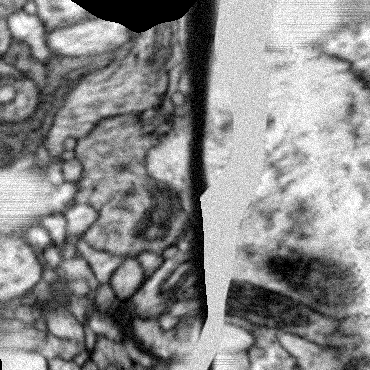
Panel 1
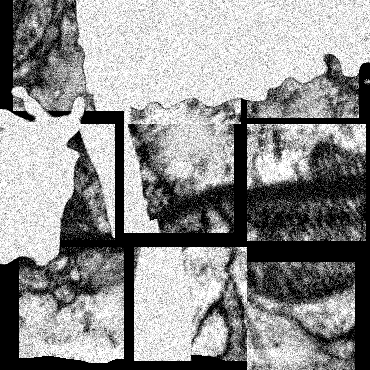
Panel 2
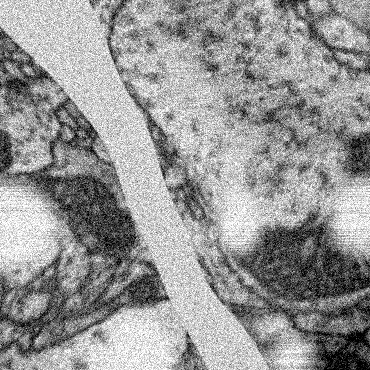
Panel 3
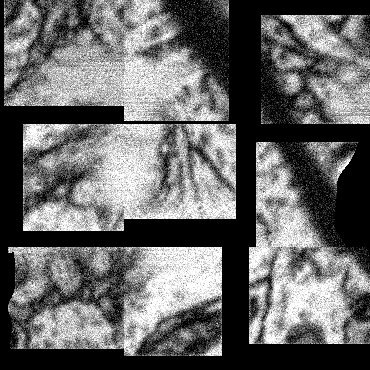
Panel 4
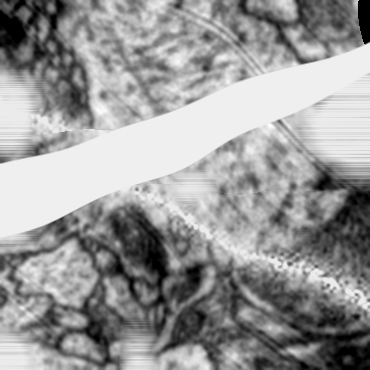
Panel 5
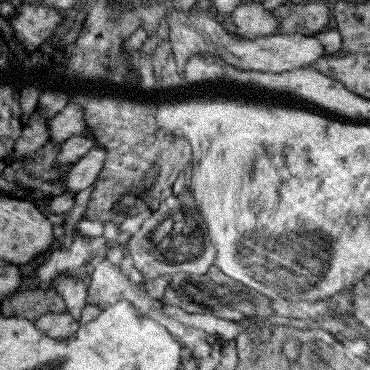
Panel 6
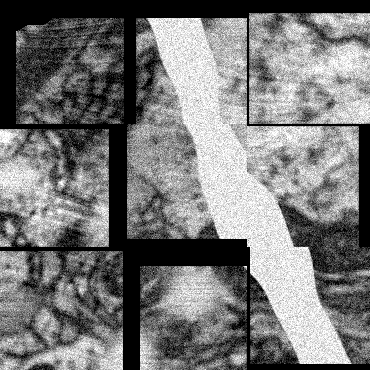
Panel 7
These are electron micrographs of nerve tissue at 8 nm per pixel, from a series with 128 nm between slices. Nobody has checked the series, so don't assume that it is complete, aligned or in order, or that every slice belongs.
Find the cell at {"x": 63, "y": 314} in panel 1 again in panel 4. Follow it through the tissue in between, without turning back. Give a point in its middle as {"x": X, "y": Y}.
{"x": 109, "y": 307}

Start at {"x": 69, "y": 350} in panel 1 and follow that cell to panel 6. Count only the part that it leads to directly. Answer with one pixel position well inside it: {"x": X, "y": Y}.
{"x": 33, "y": 306}

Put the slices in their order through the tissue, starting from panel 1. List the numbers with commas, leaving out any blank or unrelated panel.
1, 6, 7, 5, 3, 2, 4

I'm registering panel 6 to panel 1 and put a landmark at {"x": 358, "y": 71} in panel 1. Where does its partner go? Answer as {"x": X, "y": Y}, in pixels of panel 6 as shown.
{"x": 357, "y": 99}

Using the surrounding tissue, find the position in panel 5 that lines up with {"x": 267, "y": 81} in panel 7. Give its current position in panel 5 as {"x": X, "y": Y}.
{"x": 191, "y": 57}

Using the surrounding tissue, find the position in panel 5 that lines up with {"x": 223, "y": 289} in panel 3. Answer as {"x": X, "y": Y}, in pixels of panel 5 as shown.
{"x": 235, "y": 312}

